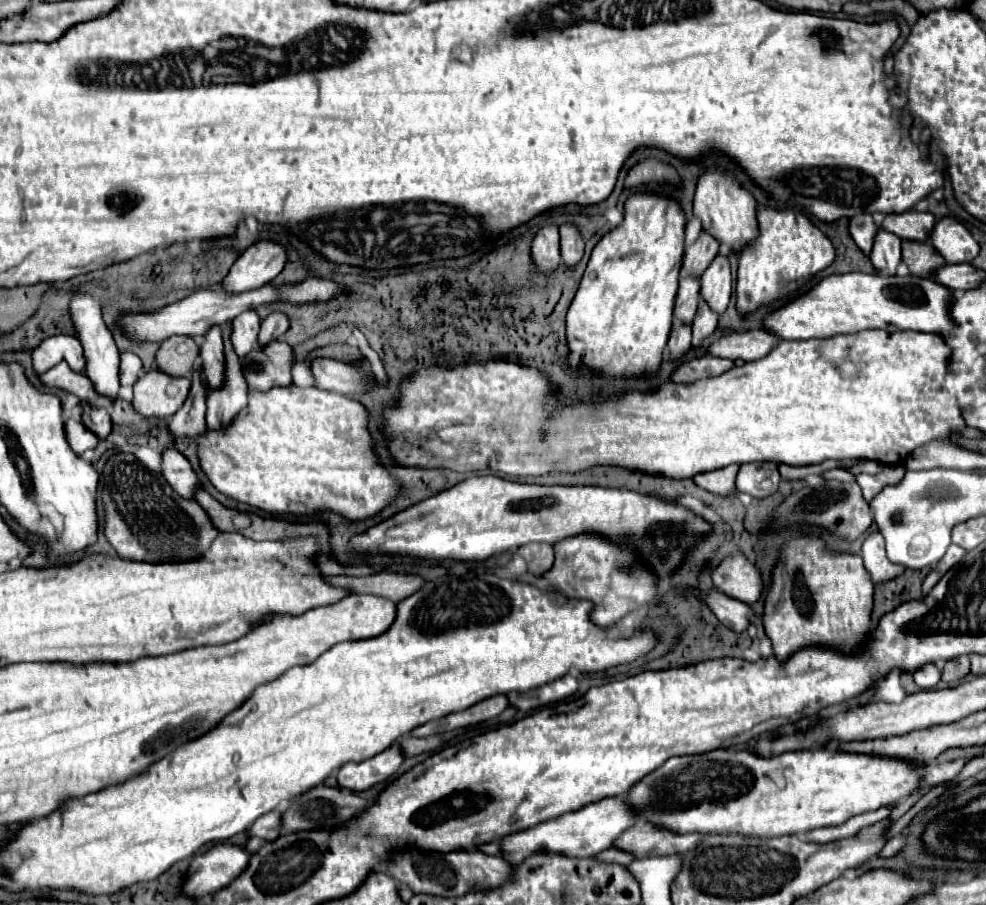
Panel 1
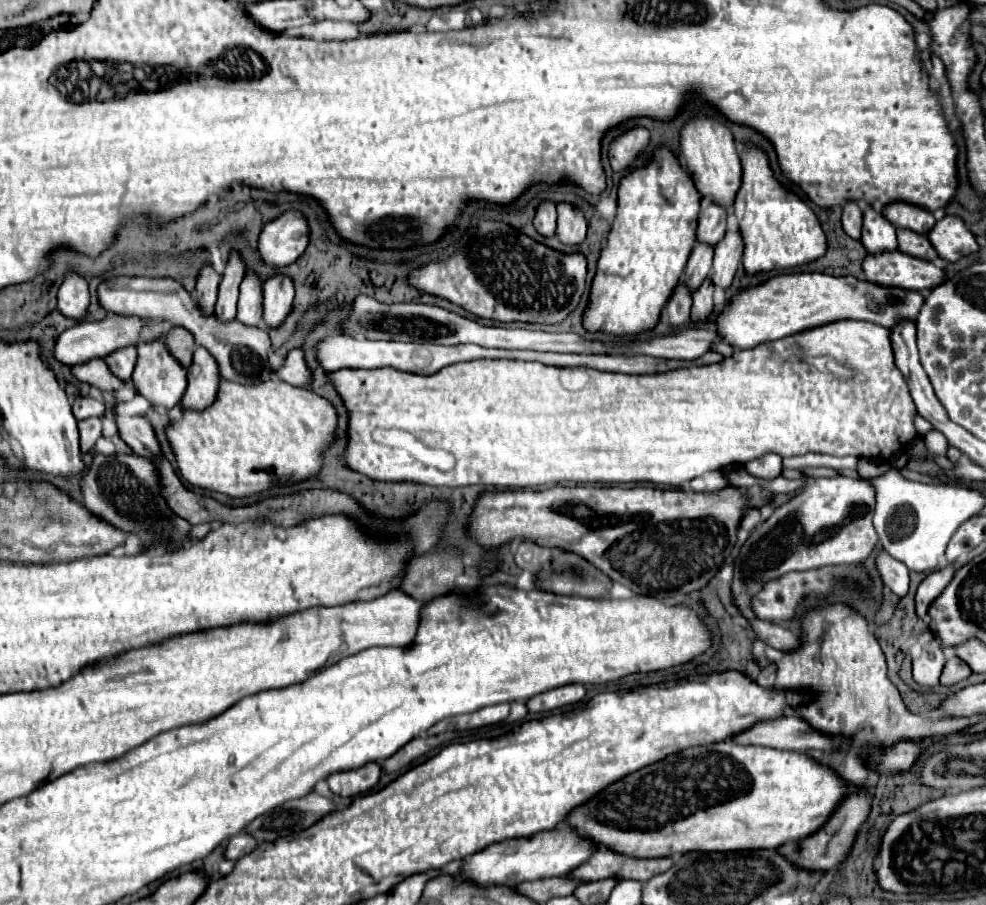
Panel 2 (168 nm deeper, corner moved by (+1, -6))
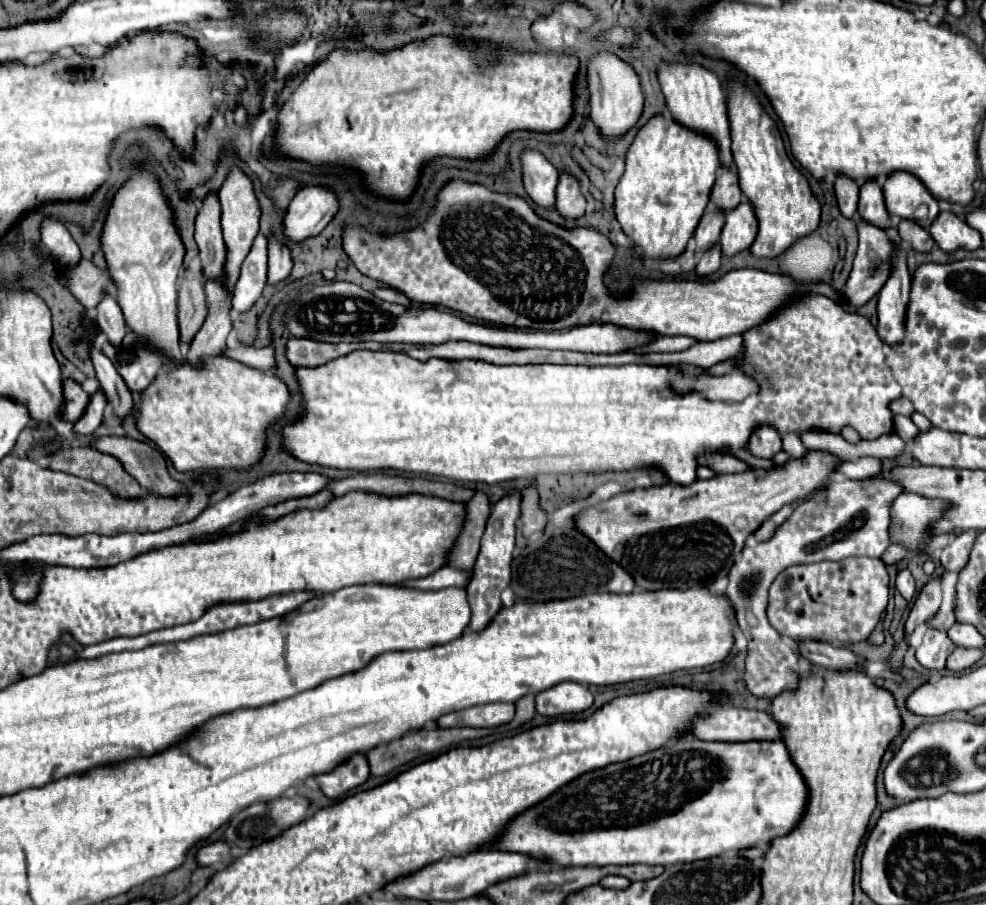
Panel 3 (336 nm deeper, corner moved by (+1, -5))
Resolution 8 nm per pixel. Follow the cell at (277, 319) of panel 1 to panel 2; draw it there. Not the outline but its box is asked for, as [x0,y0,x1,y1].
[263,274,293,328]

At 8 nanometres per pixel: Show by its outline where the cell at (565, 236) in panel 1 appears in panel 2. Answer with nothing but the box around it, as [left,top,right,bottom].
[557,202,587,244]

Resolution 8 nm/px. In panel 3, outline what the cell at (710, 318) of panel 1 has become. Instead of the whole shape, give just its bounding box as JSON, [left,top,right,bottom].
[695,245,721,277]

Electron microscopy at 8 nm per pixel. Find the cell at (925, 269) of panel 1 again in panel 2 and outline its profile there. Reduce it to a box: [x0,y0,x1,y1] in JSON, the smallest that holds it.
[897,228,937,260]

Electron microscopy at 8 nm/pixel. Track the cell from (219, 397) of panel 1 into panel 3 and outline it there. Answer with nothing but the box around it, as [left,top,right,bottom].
[219,167,259,295]

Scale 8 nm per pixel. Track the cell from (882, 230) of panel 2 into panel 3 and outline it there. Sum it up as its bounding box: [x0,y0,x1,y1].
[859,183,891,229]

